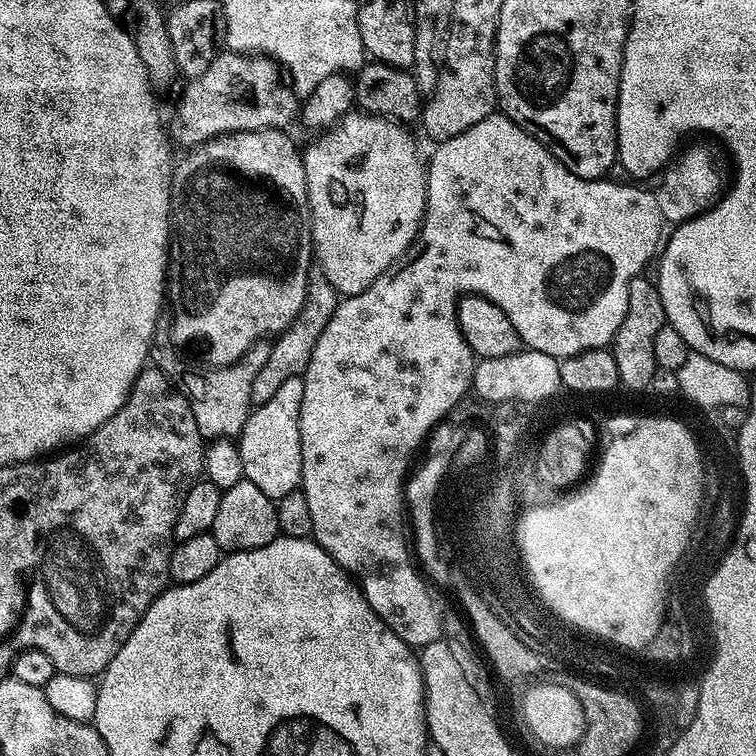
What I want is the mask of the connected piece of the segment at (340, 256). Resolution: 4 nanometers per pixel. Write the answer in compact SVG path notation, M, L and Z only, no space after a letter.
M353 110L336 125L329 128L319 137L317 144L303 149L304 169L306 170L306 190L308 191L308 209L312 211L312 246L315 263L322 266L326 278L330 278L330 286L340 293L341 297L362 294L374 281L384 273L393 262L417 239L420 226L424 222L424 210L428 206L428 173L425 161L420 161L420 152L412 141L409 129L405 125L383 117L367 115L359 110Z

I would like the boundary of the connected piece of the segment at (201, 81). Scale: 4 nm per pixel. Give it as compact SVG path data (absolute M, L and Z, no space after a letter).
M221 51L214 62L210 62L206 74L191 77L185 84L188 85L180 96L180 140L187 146L205 144L227 132L287 129L287 124L297 119L301 106L273 61L239 52Z

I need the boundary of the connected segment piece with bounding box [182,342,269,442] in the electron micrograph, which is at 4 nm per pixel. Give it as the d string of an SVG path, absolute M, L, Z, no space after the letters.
M261 342L230 366L210 368L201 371L201 376L185 378L182 388L188 397L188 404L194 410L194 422L198 422L198 430L205 441L227 441L229 438L239 437L242 426L246 426L246 418L253 410L254 378L257 377L258 370L262 370L268 350L269 345Z

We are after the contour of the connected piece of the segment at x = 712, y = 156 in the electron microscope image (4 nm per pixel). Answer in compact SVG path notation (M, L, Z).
M695 129L692 134L687 135L683 143L675 147L672 152L667 153L663 167L650 177L650 190L658 202L662 226L674 226L676 218L690 216L690 214L698 212L704 206L706 208L708 206L716 206L728 194L728 188L732 188L735 184L739 183L740 171L735 148L727 145L724 138L714 140L712 136L706 134L706 130Z

